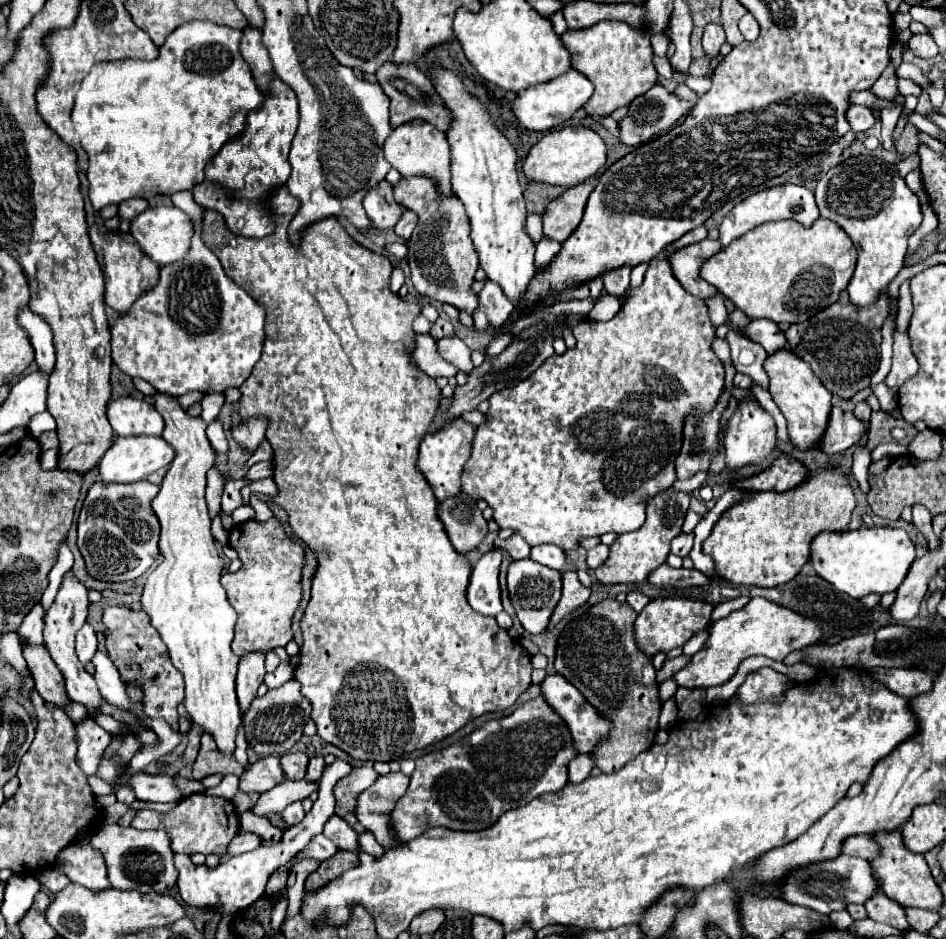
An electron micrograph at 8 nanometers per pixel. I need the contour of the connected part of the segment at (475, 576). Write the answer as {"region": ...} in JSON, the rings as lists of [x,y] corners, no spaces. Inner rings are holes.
{"region":[[[492,549],[482,555],[474,565],[470,585],[468,585],[468,603],[480,615],[498,615],[502,611],[500,587],[498,587],[498,567],[502,555],[498,549]]]}

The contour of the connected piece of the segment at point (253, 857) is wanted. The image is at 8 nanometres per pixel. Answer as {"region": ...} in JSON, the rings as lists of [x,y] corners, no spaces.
{"region":[[[336,759],[332,765],[328,765],[324,769],[322,779],[320,779],[322,785],[318,791],[318,801],[314,803],[312,811],[306,813],[306,817],[300,823],[286,829],[280,843],[276,843],[276,845],[258,847],[258,849],[254,849],[250,853],[242,853],[238,857],[224,857],[220,861],[220,865],[214,869],[208,869],[206,865],[194,865],[190,855],[174,855],[174,865],[178,869],[178,883],[176,885],[178,885],[178,891],[180,891],[180,897],[184,899],[184,903],[190,907],[198,907],[202,911],[204,909],[218,911],[220,915],[232,915],[232,913],[242,911],[248,905],[256,903],[262,897],[262,893],[266,891],[266,883],[268,883],[270,875],[280,865],[286,865],[290,859],[294,859],[310,843],[312,837],[322,833],[326,821],[334,815],[336,801],[332,797],[332,789],[336,785],[336,781],[350,771],[352,771],[352,767],[342,759]]]}

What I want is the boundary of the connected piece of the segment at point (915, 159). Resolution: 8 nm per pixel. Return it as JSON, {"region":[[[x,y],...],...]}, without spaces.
{"region":[[[916,153],[910,156],[907,160],[897,163],[896,170],[898,171],[898,174],[902,178],[905,178],[907,173],[914,169],[914,165],[919,165],[919,162],[920,162],[919,154]]]}

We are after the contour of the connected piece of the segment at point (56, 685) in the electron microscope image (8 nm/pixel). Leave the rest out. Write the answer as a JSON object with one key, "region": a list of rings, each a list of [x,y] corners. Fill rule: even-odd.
{"region":[[[46,647],[24,649],[24,659],[28,663],[28,669],[32,671],[32,677],[36,681],[36,691],[40,693],[40,697],[56,707],[68,705],[70,699],[64,689],[64,675],[58,671],[48,649]]]}

